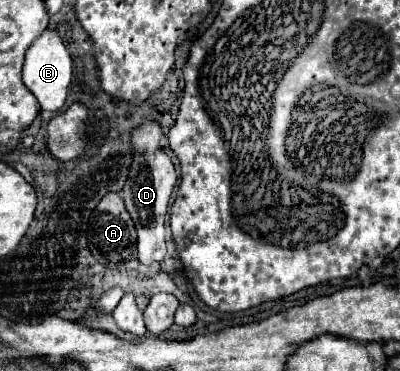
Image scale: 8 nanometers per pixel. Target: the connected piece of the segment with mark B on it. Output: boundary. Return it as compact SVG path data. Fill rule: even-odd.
M46 30L28 48L22 76L24 76L24 84L28 86L28 90L38 98L42 110L52 110L54 112L54 110L60 110L64 106L68 86L72 82L72 58L70 58L66 46L62 44L60 36L54 30Z

